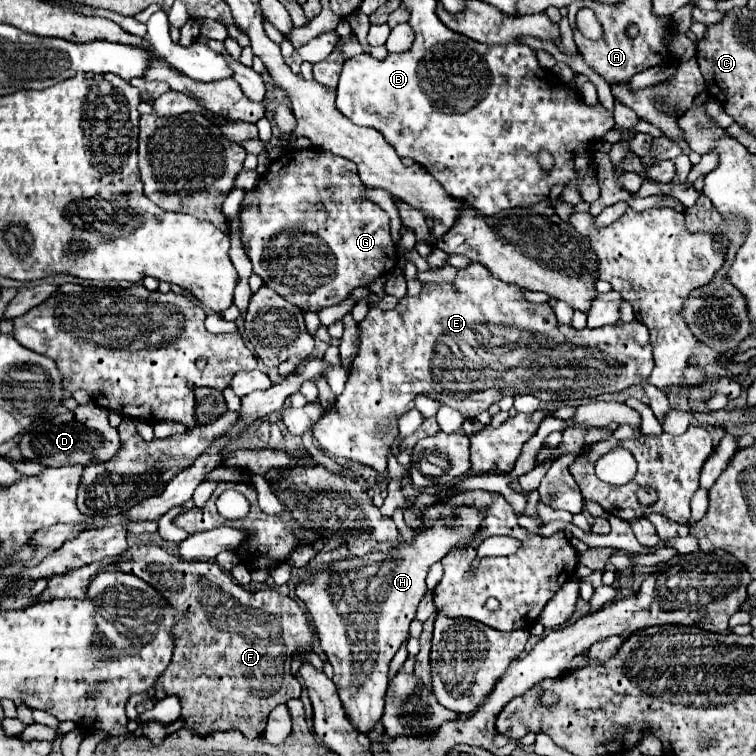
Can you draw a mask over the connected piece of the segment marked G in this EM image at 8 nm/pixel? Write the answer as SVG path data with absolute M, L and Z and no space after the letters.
M309 148L309 150L289 150L289 152L283 152L279 156L279 160L271 162L271 166L261 176L259 184L255 186L255 190L245 194L245 198L241 202L241 212L239 212L241 214L241 242L243 242L243 248L245 248L251 264L253 264L253 272L257 276L261 276L261 280L265 282L267 288L271 288L273 292L277 292L287 302L291 302L297 308L301 308L303 312L319 312L319 310L323 310L327 306L341 304L343 300L347 300L347 296L355 288L371 286L371 282L375 282L379 276L391 272L395 268L395 262L397 262L397 250L395 250L395 244L393 244L391 234L389 234L389 216L375 202L365 200L363 198L363 190L365 190L365 184L359 180L355 164L351 160L347 160L347 158L339 158L339 156L335 156L331 152L323 152L319 148L317 150Z

